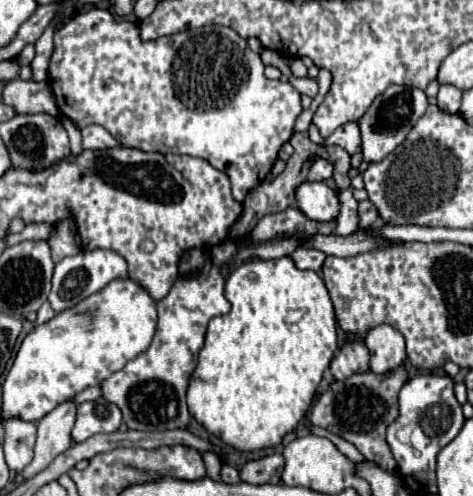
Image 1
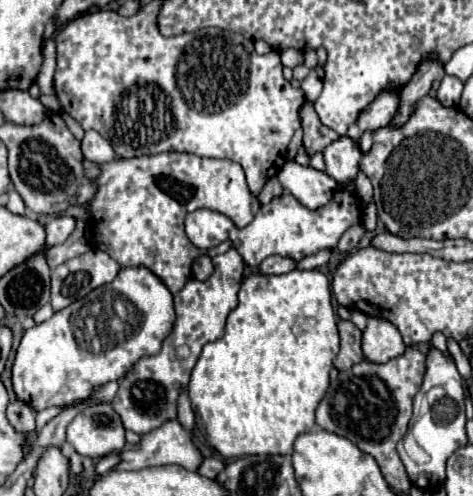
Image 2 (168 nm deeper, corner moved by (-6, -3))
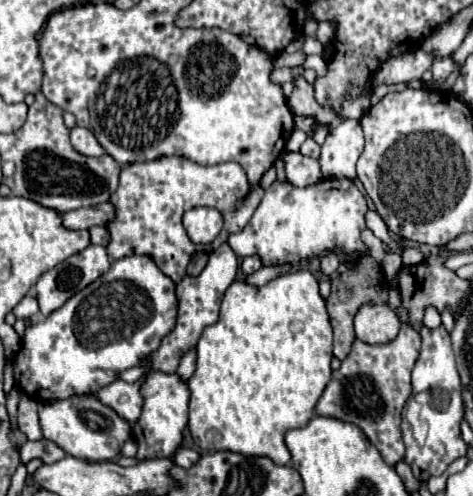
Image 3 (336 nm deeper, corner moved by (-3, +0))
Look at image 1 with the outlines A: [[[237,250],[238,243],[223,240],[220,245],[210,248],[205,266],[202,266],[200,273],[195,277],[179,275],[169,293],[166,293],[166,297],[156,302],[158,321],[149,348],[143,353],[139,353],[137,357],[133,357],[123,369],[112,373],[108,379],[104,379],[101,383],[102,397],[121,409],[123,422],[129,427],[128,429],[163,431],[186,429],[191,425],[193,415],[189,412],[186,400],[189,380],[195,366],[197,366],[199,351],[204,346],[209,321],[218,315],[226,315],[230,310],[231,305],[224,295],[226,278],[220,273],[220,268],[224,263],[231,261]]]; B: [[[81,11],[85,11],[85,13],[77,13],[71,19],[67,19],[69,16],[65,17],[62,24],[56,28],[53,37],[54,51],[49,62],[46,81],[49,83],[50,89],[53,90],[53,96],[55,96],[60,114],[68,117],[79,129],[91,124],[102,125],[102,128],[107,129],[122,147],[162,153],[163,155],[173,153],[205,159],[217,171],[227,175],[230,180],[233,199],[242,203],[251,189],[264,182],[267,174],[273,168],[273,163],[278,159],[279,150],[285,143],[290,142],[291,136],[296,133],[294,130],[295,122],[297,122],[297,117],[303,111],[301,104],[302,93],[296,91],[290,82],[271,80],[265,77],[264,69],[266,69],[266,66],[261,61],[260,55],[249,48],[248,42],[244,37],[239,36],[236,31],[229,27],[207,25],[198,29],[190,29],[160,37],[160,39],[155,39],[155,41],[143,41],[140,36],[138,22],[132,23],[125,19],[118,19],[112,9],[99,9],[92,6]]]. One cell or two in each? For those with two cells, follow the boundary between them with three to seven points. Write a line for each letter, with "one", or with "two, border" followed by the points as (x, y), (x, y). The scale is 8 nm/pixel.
A: one
B: one

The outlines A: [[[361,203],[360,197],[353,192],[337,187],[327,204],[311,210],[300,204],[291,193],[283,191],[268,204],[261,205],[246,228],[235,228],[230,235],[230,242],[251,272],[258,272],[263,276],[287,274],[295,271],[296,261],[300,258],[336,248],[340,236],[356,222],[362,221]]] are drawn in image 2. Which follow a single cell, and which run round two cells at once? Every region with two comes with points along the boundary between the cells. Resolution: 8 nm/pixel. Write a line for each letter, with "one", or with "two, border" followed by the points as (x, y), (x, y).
A: two, border (296, 260), (280, 255), (269, 255), (258, 266), (257, 271)

